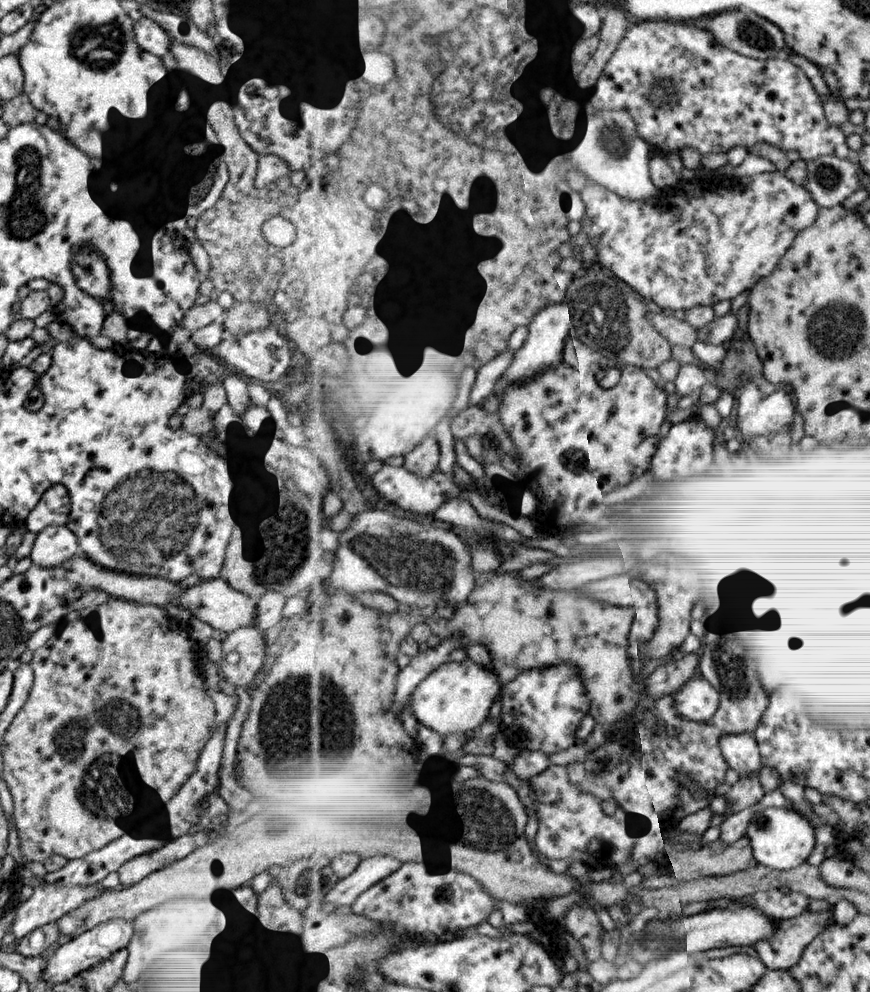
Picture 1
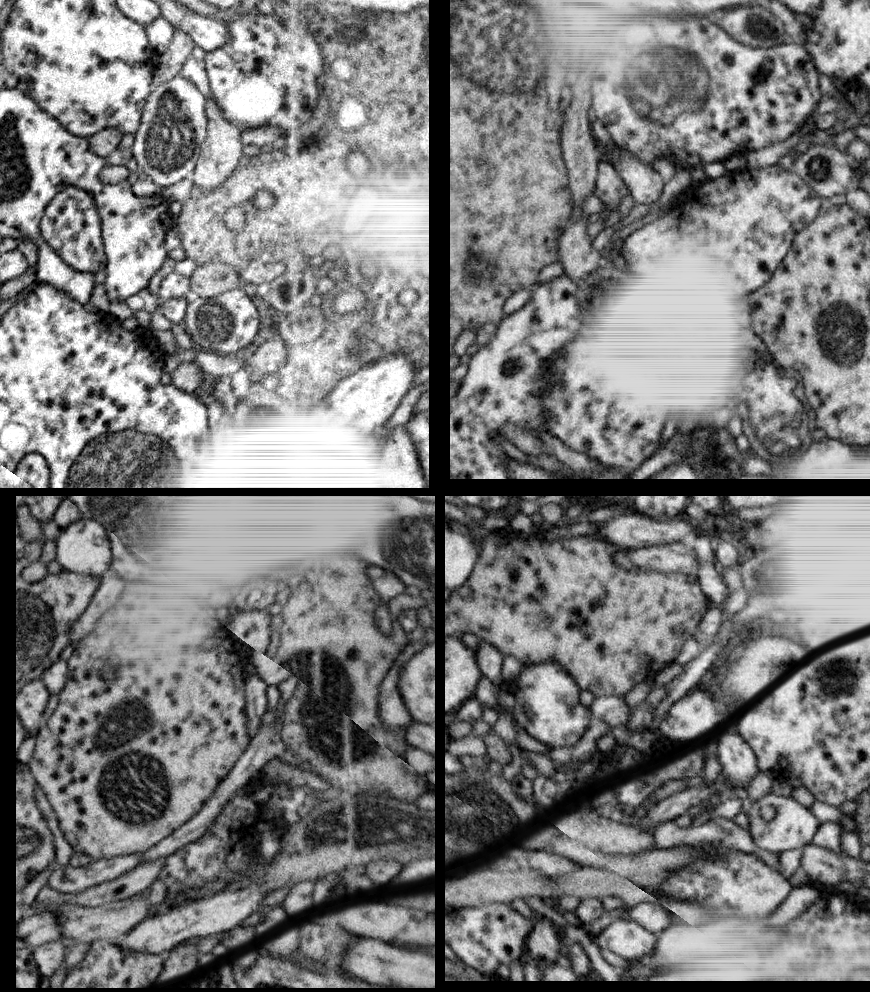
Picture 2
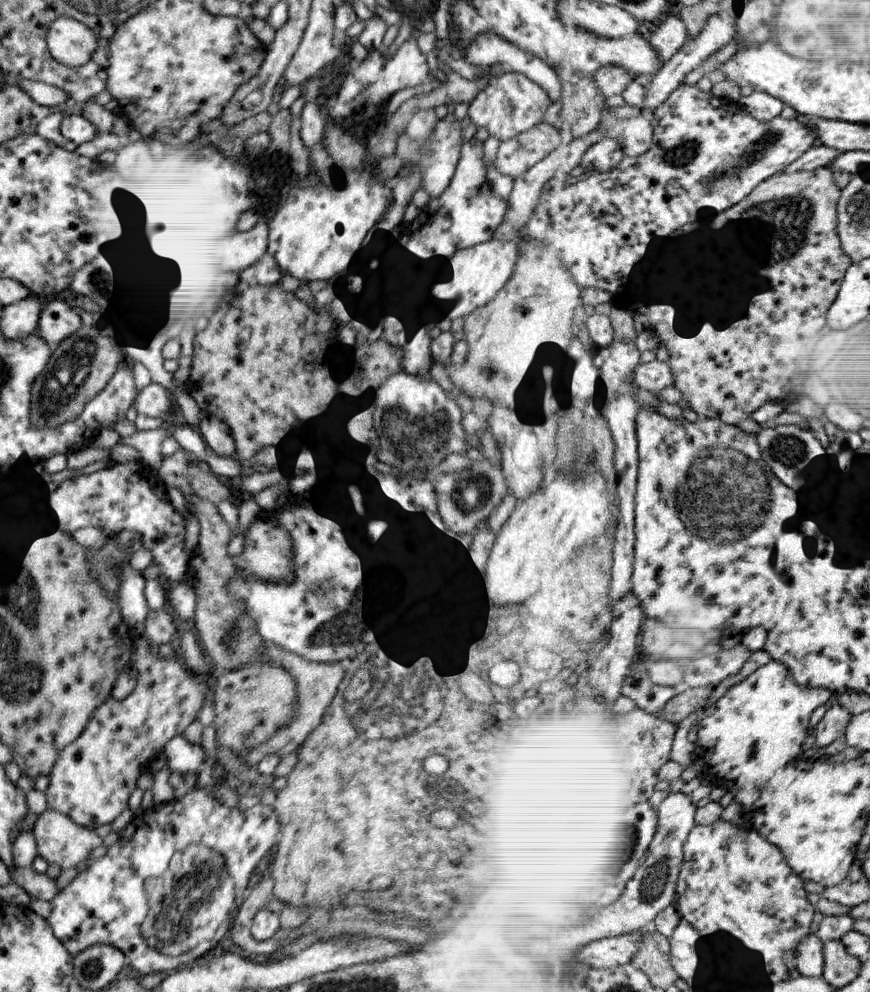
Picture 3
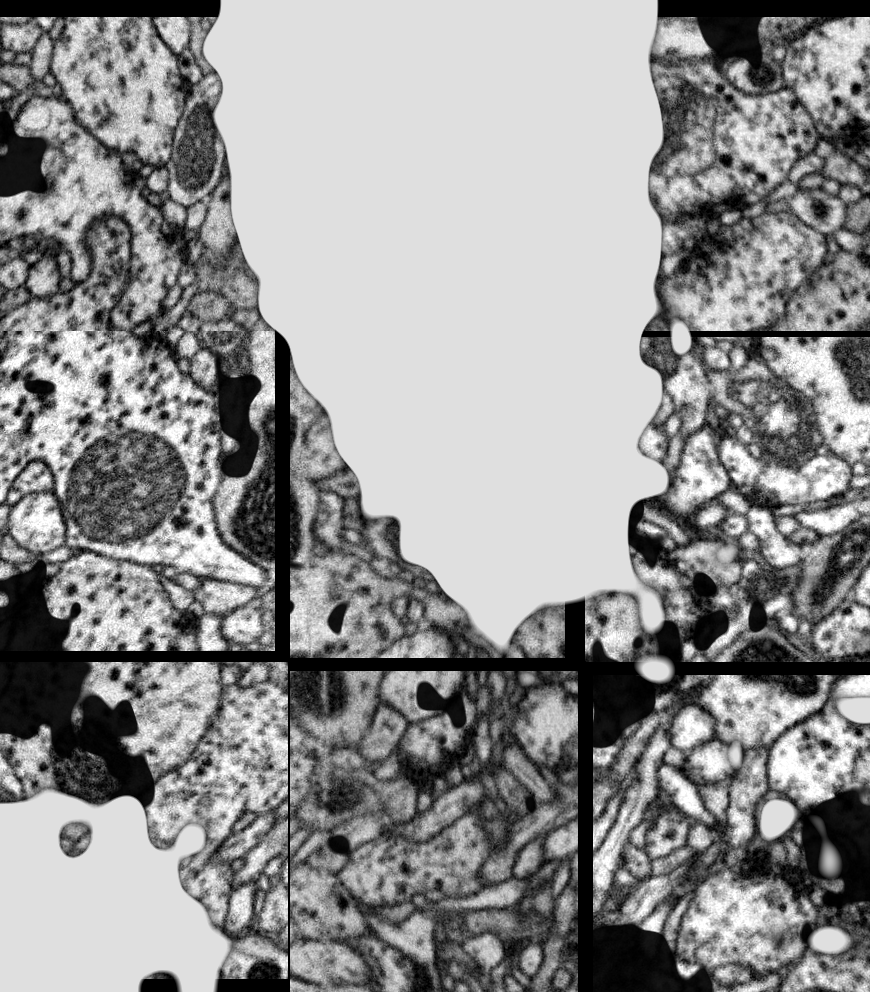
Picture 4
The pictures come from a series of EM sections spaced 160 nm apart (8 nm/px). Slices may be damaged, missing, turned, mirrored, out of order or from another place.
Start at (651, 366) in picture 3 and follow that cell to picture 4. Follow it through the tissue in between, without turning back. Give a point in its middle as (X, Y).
(224, 596)

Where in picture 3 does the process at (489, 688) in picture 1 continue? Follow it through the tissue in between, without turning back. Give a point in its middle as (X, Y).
(467, 278)

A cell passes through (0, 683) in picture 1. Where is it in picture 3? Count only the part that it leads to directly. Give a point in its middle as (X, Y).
(851, 305)

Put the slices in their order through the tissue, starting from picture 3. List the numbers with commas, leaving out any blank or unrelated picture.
3, 4, 2, 1

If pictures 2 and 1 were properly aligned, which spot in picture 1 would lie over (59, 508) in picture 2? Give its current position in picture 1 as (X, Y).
(30, 514)

